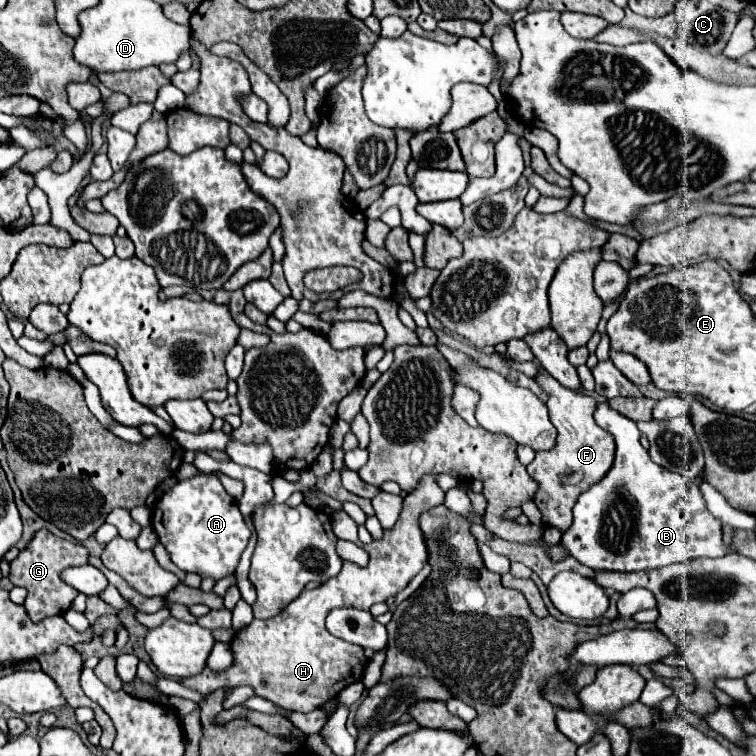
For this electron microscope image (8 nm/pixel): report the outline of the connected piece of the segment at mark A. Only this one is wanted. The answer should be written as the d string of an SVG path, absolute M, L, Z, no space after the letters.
M197 474L179 480L165 490L153 508L151 528L157 532L159 542L179 570L195 572L201 578L213 578L215 582L235 572L251 538L251 530L247 528L237 502L213 474Z

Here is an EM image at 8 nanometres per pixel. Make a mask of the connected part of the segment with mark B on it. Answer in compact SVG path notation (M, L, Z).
M607 402L595 410L595 422L613 434L617 444L615 464L607 476L583 492L573 506L573 526L561 542L581 564L605 572L639 572L673 562L725 556L721 522L711 516L699 486L651 462L639 444L639 428L629 418L611 410Z

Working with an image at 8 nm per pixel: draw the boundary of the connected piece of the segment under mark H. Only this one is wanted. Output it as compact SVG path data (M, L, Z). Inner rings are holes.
M423 476L419 486L415 486L415 490L405 498L405 506L395 528L387 530L383 540L373 540L371 544L359 542L358 526L347 516L347 512L333 512L331 524L335 536L355 542L365 552L369 552L369 566L359 568L351 562L345 562L343 570L335 578L315 590L303 590L301 596L278 615L269 620L253 620L231 640L231 670L223 670L223 674L203 670L199 678L187 678L183 684L205 696L219 688L251 686L257 696L285 710L311 712L335 698L345 686L359 682L367 662L363 648L327 634L325 616L329 610L339 606L357 606L361 610L369 610L373 604L385 602L387 598L401 592L427 560L427 546L423 532L417 526L417 518L425 510L439 506L443 498L445 492L437 486L435 476Z

